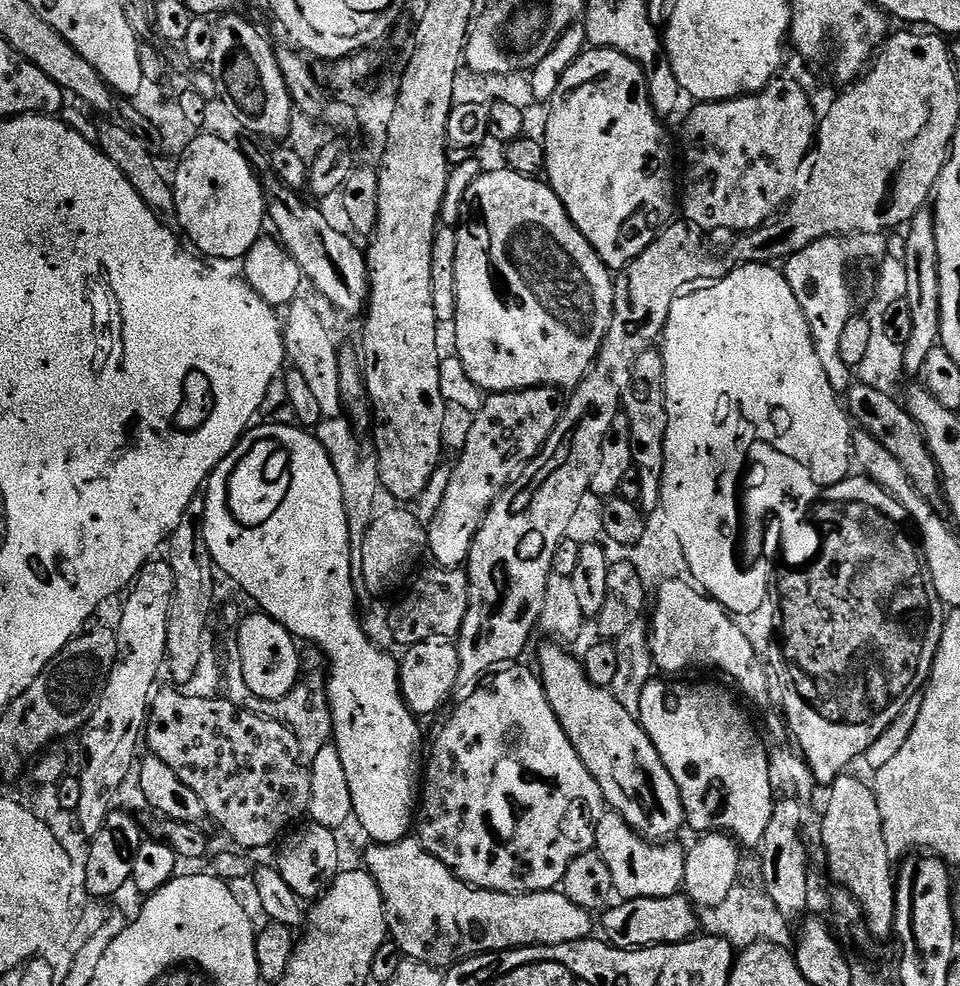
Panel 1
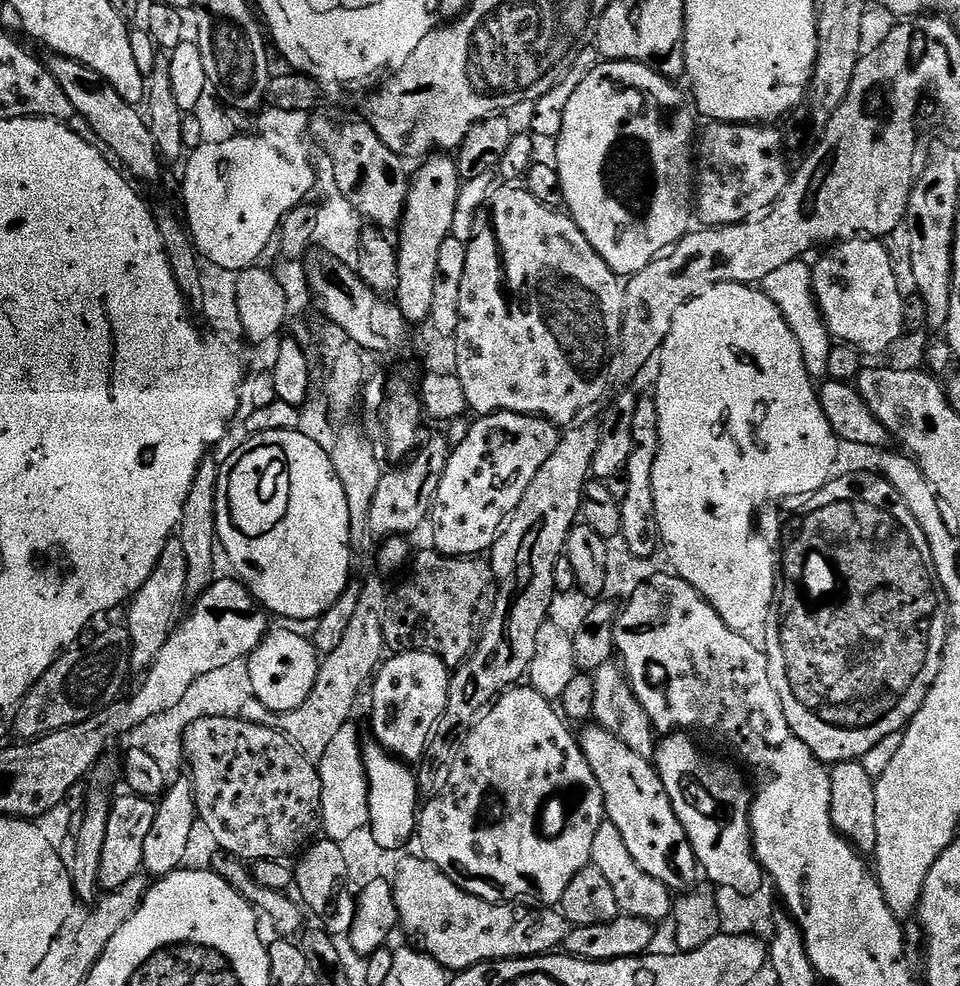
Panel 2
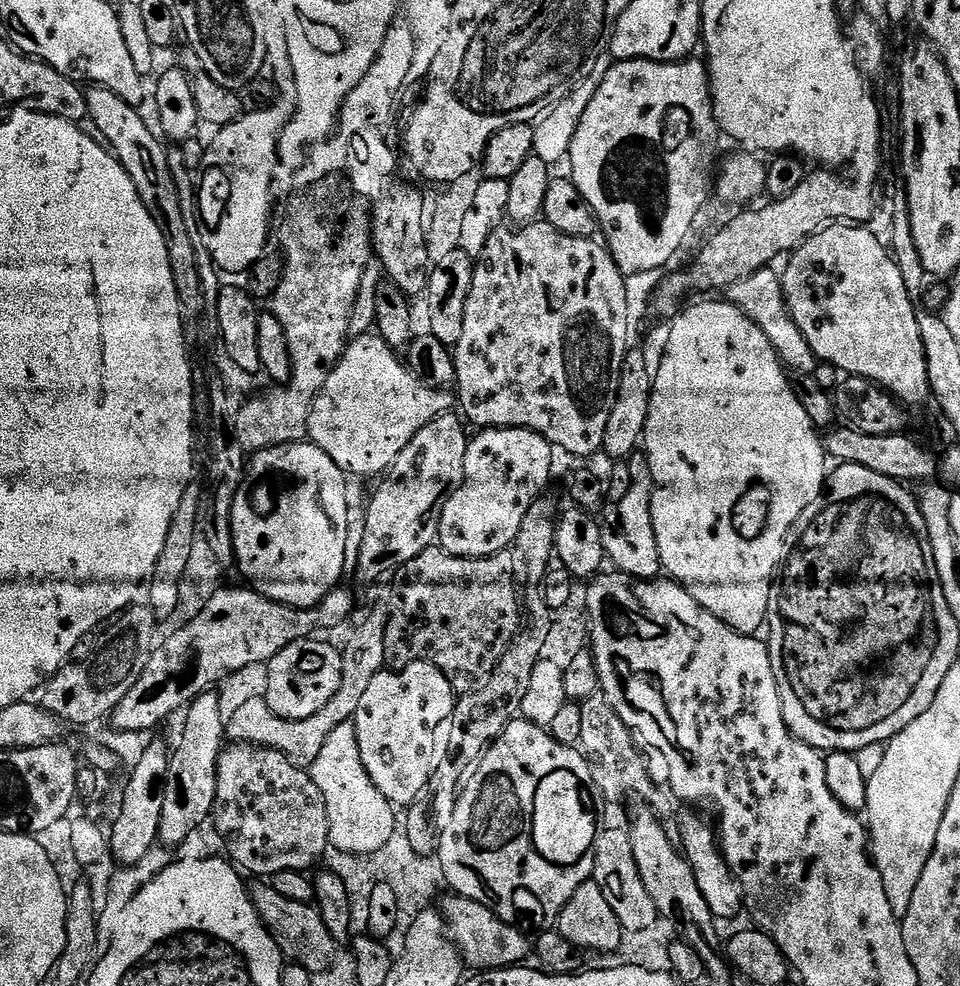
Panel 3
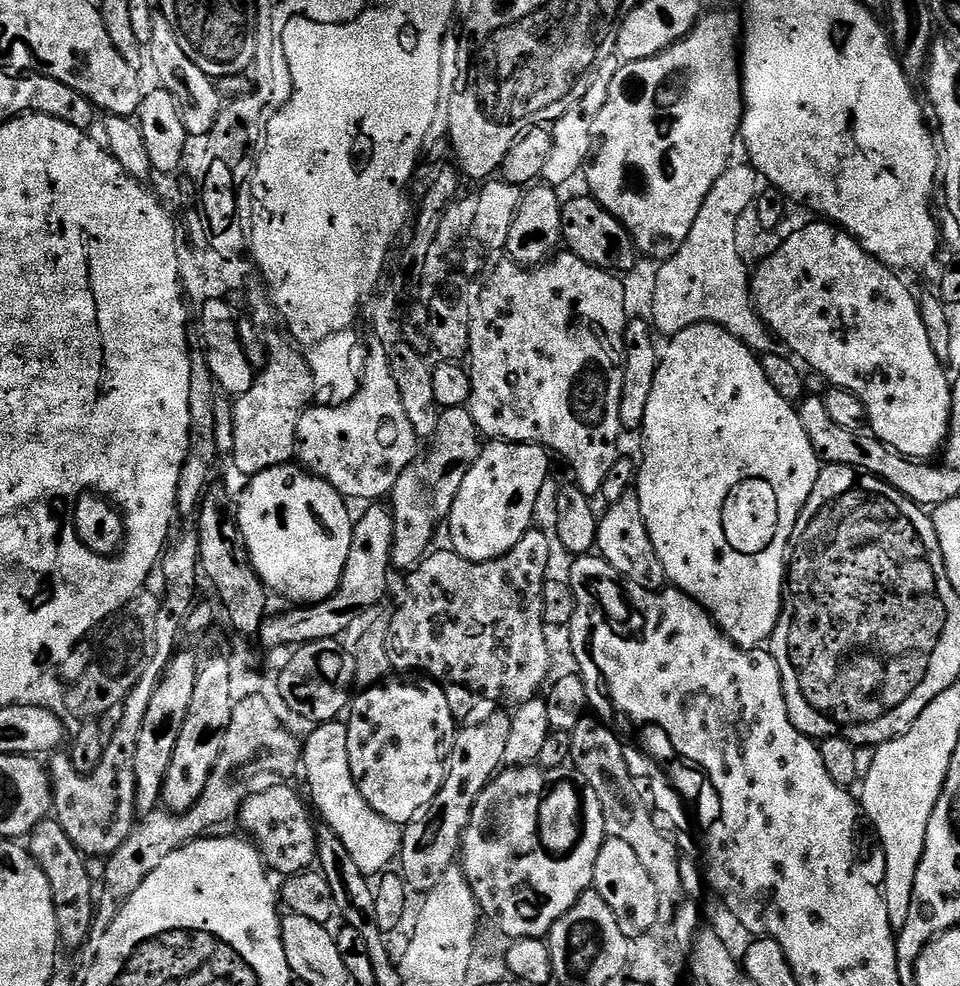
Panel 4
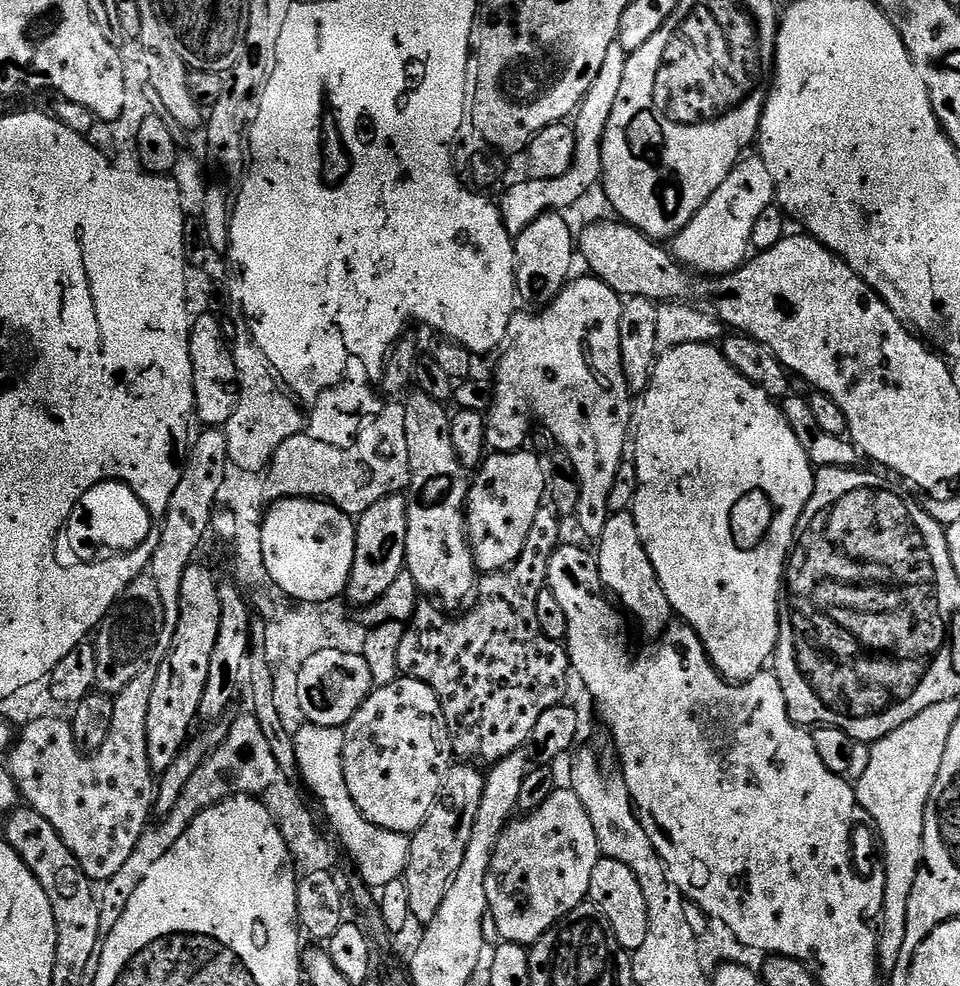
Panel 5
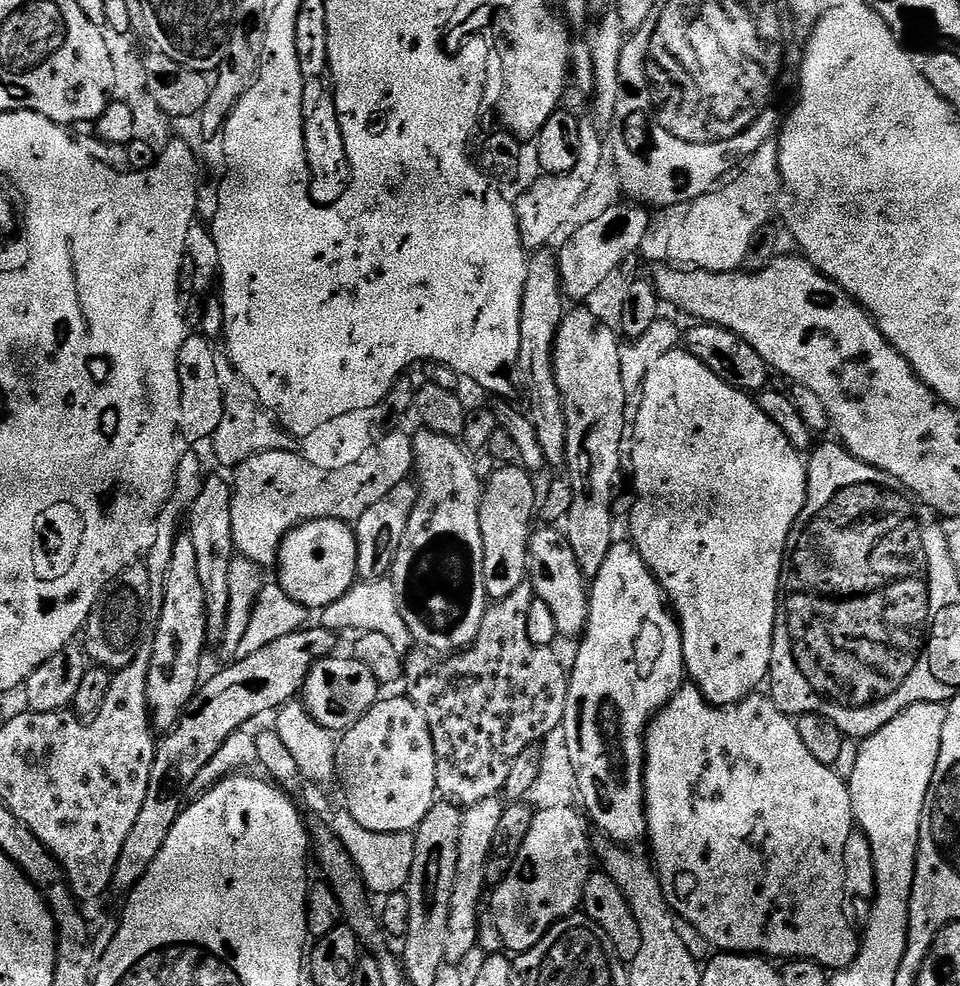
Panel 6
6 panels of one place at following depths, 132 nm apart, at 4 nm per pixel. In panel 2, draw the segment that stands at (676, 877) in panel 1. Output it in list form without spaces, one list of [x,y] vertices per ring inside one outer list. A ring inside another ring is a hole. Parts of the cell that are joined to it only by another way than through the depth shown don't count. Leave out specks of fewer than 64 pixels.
[[[605,822],[600,825],[598,834],[594,838],[591,863],[600,868],[602,874],[606,874],[606,880],[610,882],[610,886],[614,886],[614,894],[620,903],[621,913],[653,922],[666,918],[668,920],[673,915],[674,896],[668,885],[646,874],[646,870],[638,866],[638,862],[624,841],[624,835],[617,830],[615,824]]]

